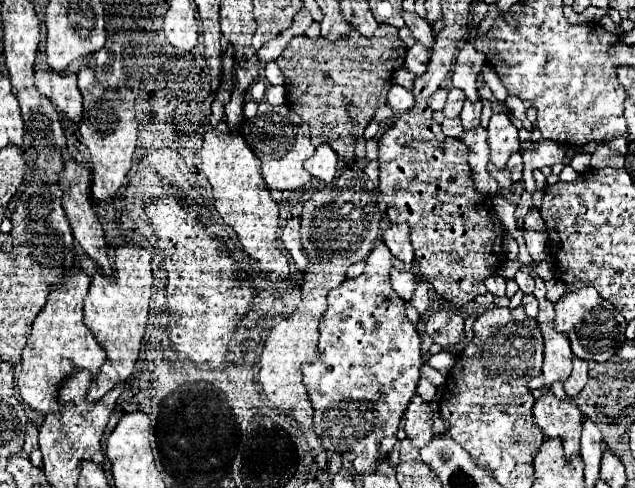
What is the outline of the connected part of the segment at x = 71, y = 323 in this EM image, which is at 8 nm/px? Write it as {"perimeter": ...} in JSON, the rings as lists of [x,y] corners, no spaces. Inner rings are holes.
{"perimeter":[[[70,268],[64,276],[64,282],[60,288],[52,288],[46,306],[40,310],[32,324],[32,332],[28,336],[28,344],[22,352],[22,362],[18,366],[18,388],[24,398],[24,402],[38,410],[40,414],[48,414],[58,408],[56,402],[56,390],[60,388],[60,382],[70,376],[76,368],[88,368],[92,376],[96,378],[98,368],[104,364],[104,348],[92,334],[92,330],[86,328],[82,320],[82,302],[88,294],[90,278],[80,268]]]}

